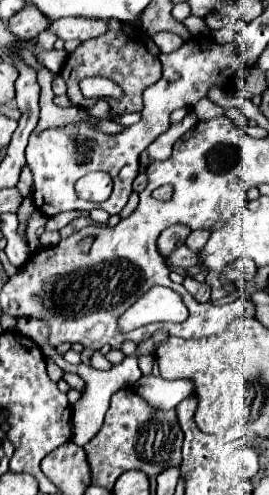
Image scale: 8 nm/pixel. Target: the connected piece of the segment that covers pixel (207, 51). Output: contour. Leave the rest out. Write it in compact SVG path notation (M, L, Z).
M209 35L193 37L185 41L177 51L159 55L159 61L163 65L163 75L157 83L147 87L143 91L143 111L141 121L127 127L125 131L117 135L105 135L95 131L93 127L81 123L81 125L67 125L61 129L49 129L39 135L29 137L27 145L27 163L33 171L33 203L35 207L51 217L61 211L79 209L85 211L85 201L75 195L75 183L89 171L105 171L113 177L113 193L111 197L101 203L99 207L105 209L109 215L121 213L125 207L131 183L137 177L139 167L139 155L147 145L151 145L163 131L169 129L169 115L171 111L179 107L191 109L193 103L207 95L207 89L211 85L219 85L226 90L231 87L233 77L245 67L245 61L235 53L235 45L219 45Z

